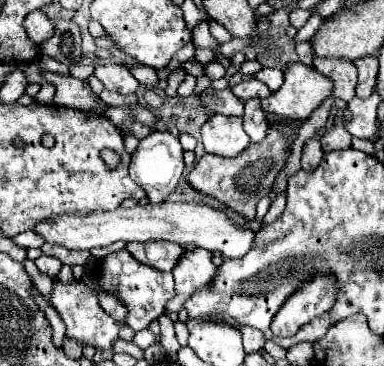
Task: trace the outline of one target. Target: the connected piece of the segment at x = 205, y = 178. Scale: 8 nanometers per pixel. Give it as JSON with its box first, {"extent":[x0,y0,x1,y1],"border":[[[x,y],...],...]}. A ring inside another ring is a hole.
{"extent":[188,126,292,220],"border":[[[270,126],[268,136],[262,142],[250,144],[244,152],[240,152],[234,158],[220,158],[214,154],[204,154],[194,166],[194,170],[188,174],[188,182],[196,190],[224,202],[232,210],[252,220],[256,216],[258,200],[272,192],[272,184],[276,176],[280,174],[282,166],[286,164],[290,150],[292,150],[292,140],[284,132],[280,132],[278,126]]]}

